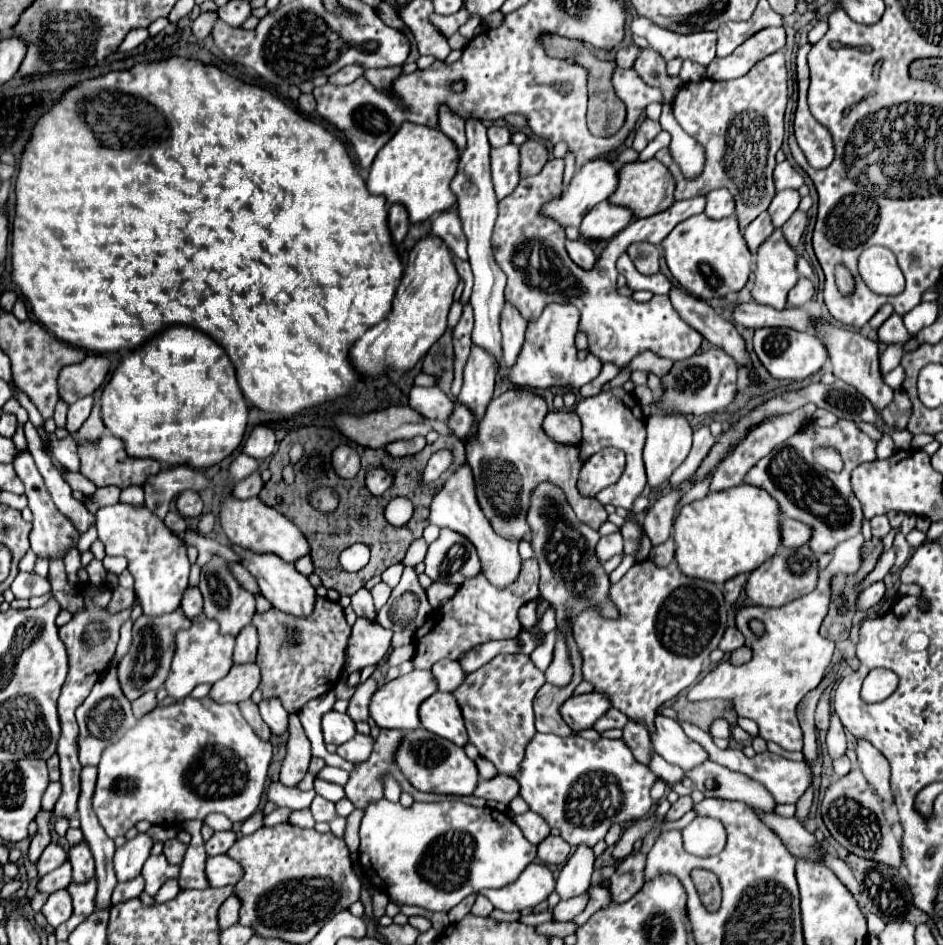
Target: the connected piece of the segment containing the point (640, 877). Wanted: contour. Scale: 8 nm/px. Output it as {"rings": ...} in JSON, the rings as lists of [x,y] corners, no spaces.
{"rings":[[[642,851],[632,853],[620,861],[614,875],[610,877],[612,885],[610,893],[614,901],[624,903],[630,897],[634,897],[634,893],[640,891],[640,887],[644,885],[644,865],[646,865],[646,855]]]}

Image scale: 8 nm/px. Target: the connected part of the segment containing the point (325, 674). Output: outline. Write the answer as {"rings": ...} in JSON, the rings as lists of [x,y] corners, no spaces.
{"rings":[[[318,597],[312,617],[296,619],[270,609],[262,615],[256,613],[252,623],[260,633],[256,663],[262,669],[260,689],[264,697],[280,697],[288,713],[298,713],[310,699],[334,689],[344,669],[344,649],[350,637],[344,609],[338,603]]]}

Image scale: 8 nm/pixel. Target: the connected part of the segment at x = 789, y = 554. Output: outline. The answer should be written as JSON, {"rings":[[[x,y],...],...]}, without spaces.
{"rings":[[[808,545],[802,547],[780,547],[776,555],[764,561],[758,569],[754,569],[746,583],[746,595],[754,605],[762,607],[782,607],[794,599],[804,597],[816,587],[818,581],[818,559]]]}

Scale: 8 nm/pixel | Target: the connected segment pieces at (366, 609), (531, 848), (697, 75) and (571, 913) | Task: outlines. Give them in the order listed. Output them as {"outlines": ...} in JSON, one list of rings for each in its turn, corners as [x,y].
{"outlines":[[[[362,587],[356,595],[352,595],[352,609],[358,617],[366,617],[376,623],[376,607],[374,607],[374,601],[368,589]]],[[[380,799],[380,801],[374,801],[370,803],[366,809],[366,815],[362,819],[362,825],[360,825],[360,849],[358,849],[358,855],[360,855],[360,865],[362,865],[362,873],[366,875],[366,879],[370,881],[372,887],[380,889],[390,897],[392,903],[396,905],[416,905],[416,907],[422,907],[422,909],[428,909],[428,911],[450,911],[452,907],[456,907],[464,897],[472,895],[472,893],[478,893],[480,889],[488,889],[488,887],[504,887],[508,883],[512,883],[518,873],[522,873],[522,869],[526,865],[530,865],[534,859],[536,859],[536,845],[532,845],[520,831],[520,827],[506,815],[506,813],[500,813],[496,809],[490,809],[490,807],[472,807],[472,805],[466,805],[462,801],[440,801],[440,803],[414,803],[412,807],[402,807],[400,803],[392,803],[388,799]]],[[[682,61],[682,69],[680,69],[680,81],[682,83],[690,83],[690,81],[700,81],[706,77],[706,67],[696,65],[694,61]]],[[[586,895],[568,899],[568,901],[560,901],[560,903],[552,909],[552,919],[554,919],[554,921],[570,921],[570,919],[574,919],[574,917],[586,907],[586,901],[588,901]]]]}

